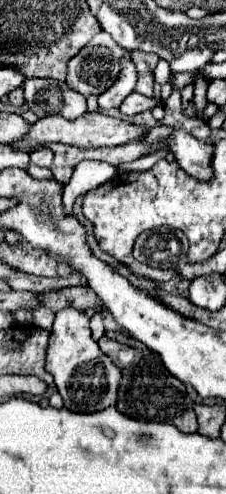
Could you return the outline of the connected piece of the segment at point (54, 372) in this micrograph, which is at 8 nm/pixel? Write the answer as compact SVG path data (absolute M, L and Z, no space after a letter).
M66 307L56 313L56 321L50 333L48 355L46 355L46 371L54 377L58 393L64 399L64 407L78 413L96 413L110 405L116 405L120 369L112 363L108 355L104 355L98 343L90 335L90 319L86 313Z

